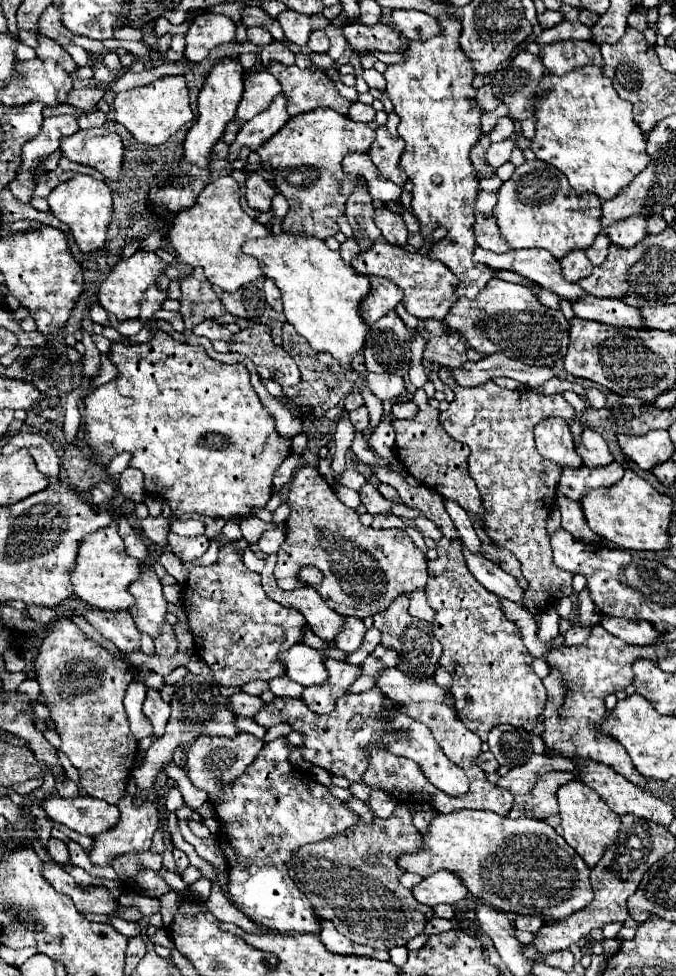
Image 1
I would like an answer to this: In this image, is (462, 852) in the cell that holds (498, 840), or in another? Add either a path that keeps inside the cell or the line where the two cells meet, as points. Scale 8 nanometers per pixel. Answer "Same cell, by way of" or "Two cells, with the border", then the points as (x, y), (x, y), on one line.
Same cell, by way of (480, 848)

